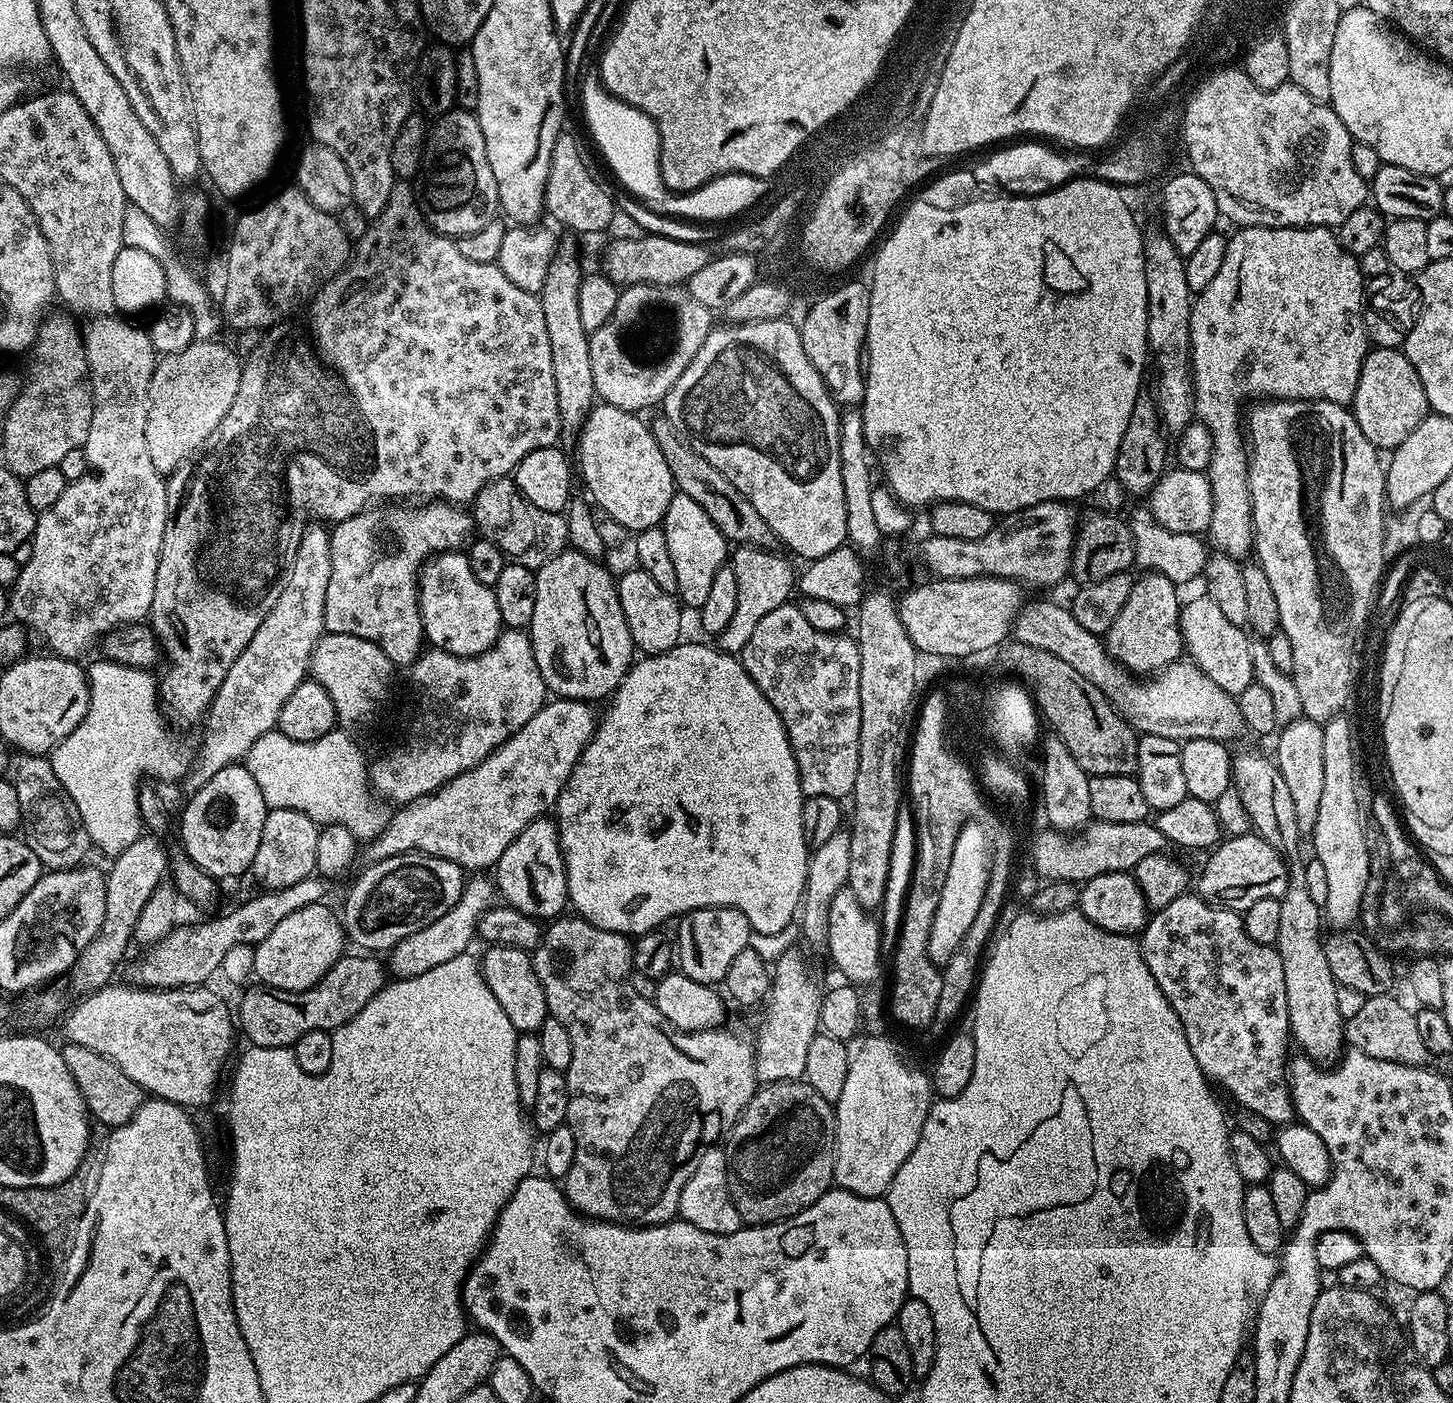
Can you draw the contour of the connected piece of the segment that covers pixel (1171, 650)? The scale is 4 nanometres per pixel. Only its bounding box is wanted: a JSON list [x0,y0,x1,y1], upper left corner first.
[1106,572,1185,674]

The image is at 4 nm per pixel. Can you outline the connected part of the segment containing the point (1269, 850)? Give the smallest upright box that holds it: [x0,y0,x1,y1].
[1195,834,1288,914]

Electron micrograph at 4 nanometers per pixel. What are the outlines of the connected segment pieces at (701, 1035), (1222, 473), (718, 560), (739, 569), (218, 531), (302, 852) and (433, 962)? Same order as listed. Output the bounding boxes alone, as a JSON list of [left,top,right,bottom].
[[531,914,756,1226],[1190,226,1370,562],[662,492,730,610],[718,546,798,654],[150,183,561,725],[250,809,321,890],[386,874,498,980]]

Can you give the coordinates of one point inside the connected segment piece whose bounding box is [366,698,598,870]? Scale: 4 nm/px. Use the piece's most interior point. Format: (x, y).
(470, 820)

